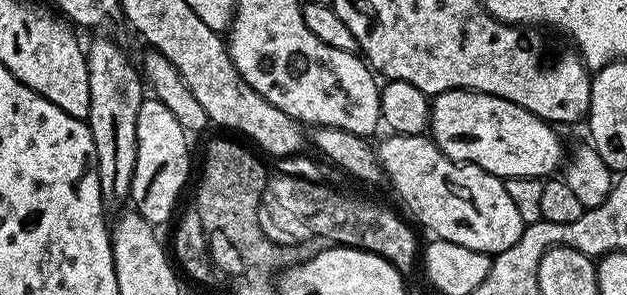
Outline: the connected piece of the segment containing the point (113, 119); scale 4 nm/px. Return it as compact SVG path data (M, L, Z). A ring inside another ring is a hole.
M96 35L92 42L87 42L86 56L88 58L88 78L90 79L90 111L86 118L88 122L88 129L92 132L92 138L94 139L94 147L96 148L96 162L98 163L98 175L100 176L100 190L104 196L104 204L109 210L119 210L120 204L123 201L127 202L132 195L132 180L134 179L134 165L136 163L136 136L138 135L138 111L142 107L142 103L146 100L146 85L142 80L142 73L139 68L136 69L132 66L132 61L128 58L128 53L119 45L116 41L111 41L110 38L104 37L108 35Z

